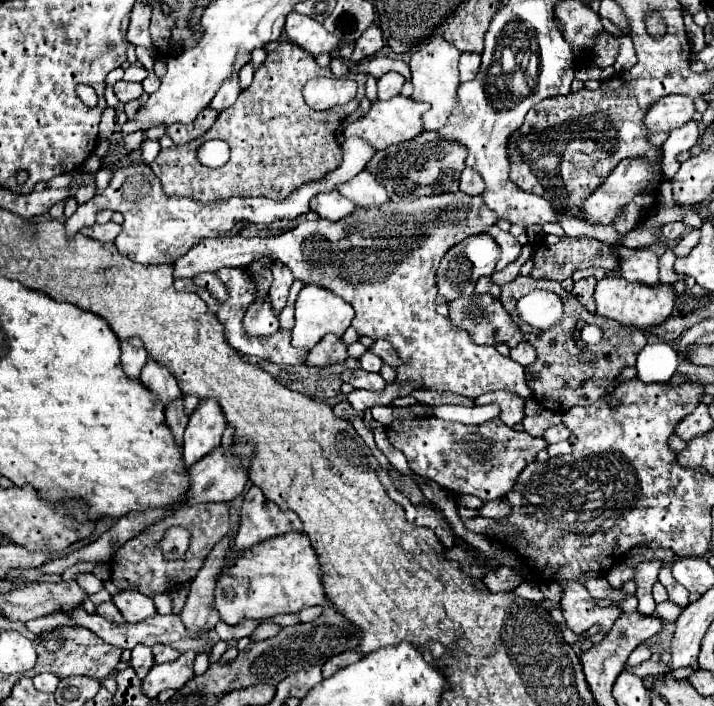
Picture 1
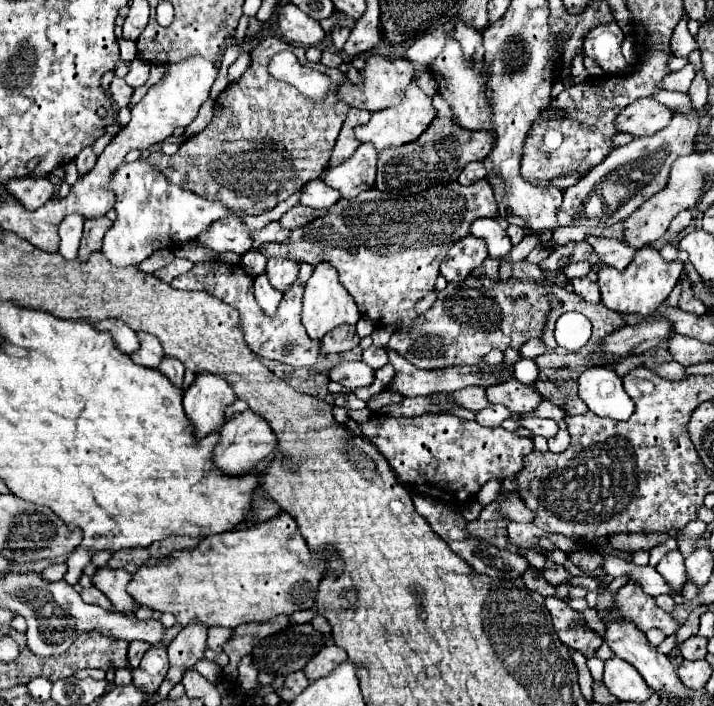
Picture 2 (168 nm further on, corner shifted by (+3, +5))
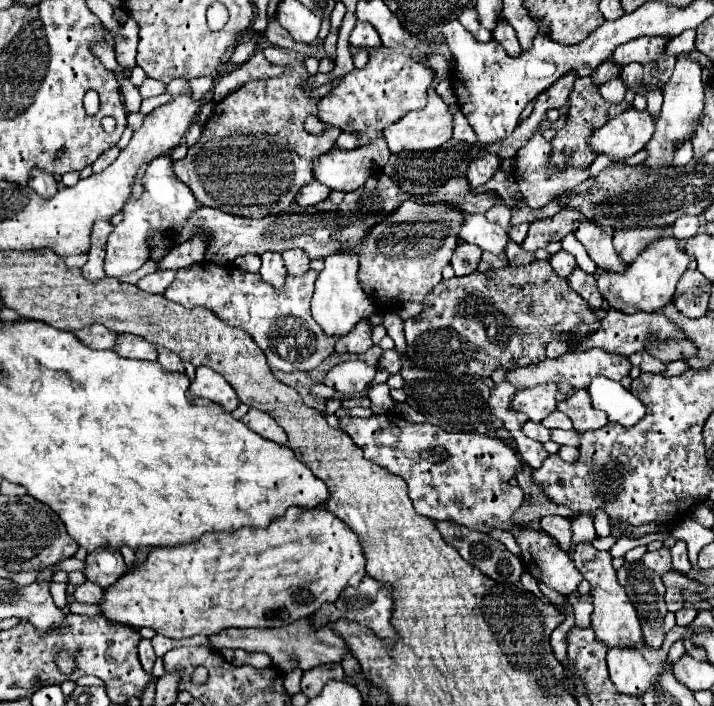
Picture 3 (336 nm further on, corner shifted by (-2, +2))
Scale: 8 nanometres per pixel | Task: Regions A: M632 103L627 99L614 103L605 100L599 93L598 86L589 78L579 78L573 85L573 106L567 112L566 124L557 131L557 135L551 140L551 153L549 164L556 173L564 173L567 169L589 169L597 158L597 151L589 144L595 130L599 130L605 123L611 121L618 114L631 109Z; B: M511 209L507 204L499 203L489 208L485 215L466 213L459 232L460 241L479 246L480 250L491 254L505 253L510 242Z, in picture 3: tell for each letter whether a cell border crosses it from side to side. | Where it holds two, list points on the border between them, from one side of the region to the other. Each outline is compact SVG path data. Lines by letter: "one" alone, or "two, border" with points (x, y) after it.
A: one
B: two, border (484, 215), (496, 223), (507, 231)

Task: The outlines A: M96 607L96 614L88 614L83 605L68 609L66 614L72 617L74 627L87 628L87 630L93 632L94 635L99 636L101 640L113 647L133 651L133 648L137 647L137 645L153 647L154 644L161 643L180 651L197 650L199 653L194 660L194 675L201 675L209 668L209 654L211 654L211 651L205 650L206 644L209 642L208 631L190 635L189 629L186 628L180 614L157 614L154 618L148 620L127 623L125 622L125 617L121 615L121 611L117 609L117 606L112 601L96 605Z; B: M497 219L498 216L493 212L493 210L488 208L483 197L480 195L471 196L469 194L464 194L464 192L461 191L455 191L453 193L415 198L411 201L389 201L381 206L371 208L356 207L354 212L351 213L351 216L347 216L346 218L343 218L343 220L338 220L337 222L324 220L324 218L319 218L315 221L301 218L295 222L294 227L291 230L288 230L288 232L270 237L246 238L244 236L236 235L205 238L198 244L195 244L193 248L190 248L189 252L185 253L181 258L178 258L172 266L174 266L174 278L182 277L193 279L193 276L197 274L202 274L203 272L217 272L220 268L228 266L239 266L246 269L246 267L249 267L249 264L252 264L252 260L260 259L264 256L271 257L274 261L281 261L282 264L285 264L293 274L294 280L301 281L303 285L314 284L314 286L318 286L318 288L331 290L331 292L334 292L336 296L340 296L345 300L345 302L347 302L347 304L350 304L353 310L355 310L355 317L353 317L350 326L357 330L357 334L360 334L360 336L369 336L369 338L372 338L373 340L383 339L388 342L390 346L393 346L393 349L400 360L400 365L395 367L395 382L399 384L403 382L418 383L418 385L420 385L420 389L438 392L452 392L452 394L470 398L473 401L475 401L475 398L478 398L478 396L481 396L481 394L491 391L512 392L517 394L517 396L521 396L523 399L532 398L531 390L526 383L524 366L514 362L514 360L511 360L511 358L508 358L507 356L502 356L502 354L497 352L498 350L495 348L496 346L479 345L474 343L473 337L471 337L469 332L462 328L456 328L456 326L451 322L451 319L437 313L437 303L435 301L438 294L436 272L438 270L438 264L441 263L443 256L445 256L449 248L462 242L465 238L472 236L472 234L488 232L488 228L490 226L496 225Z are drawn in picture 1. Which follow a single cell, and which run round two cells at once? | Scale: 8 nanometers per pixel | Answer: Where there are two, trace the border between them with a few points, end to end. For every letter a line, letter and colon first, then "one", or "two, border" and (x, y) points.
A: two, border (96, 614), (98, 613), (116, 623), (125, 622)
B: one

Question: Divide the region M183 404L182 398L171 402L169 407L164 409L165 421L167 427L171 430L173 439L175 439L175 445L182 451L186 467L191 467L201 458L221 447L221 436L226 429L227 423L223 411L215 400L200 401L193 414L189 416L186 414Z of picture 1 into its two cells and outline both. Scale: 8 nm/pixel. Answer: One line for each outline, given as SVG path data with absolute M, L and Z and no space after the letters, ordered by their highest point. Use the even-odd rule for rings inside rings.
M182 398L174 400L169 407L164 409L165 421L170 428L175 445L184 449L184 432L188 423L188 415L185 412Z
M203 400L188 416L184 432L183 461L186 467L196 464L221 447L221 436L226 429L225 415L215 400Z

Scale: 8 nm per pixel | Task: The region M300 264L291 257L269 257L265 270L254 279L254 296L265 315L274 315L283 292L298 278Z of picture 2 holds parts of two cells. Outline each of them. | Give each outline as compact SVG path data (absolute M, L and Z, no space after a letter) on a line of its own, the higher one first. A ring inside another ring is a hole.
M269 257L265 272L270 284L280 292L285 292L287 287L298 278L300 264L298 260L291 257Z
M266 272L254 279L254 296L265 315L274 315L282 302L283 292L270 284Z

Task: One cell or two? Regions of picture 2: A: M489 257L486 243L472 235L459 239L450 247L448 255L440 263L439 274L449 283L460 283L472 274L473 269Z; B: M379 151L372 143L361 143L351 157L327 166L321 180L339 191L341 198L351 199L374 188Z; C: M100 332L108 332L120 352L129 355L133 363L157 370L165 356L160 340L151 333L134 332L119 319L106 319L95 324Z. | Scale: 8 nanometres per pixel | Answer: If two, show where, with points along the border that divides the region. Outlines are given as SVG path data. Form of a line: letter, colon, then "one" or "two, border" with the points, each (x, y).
A: one
B: one
C: two, border (137, 332), (138, 346), (129, 355)

